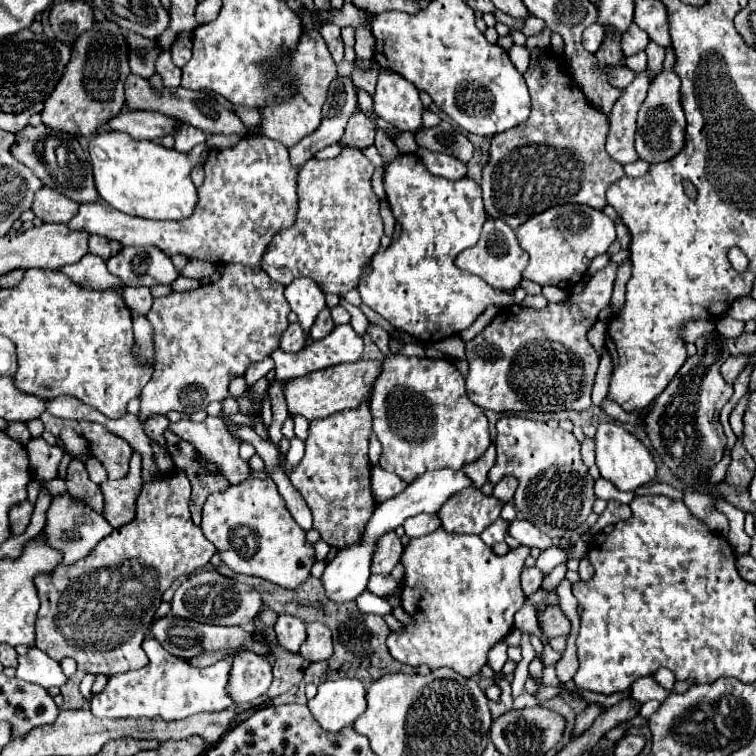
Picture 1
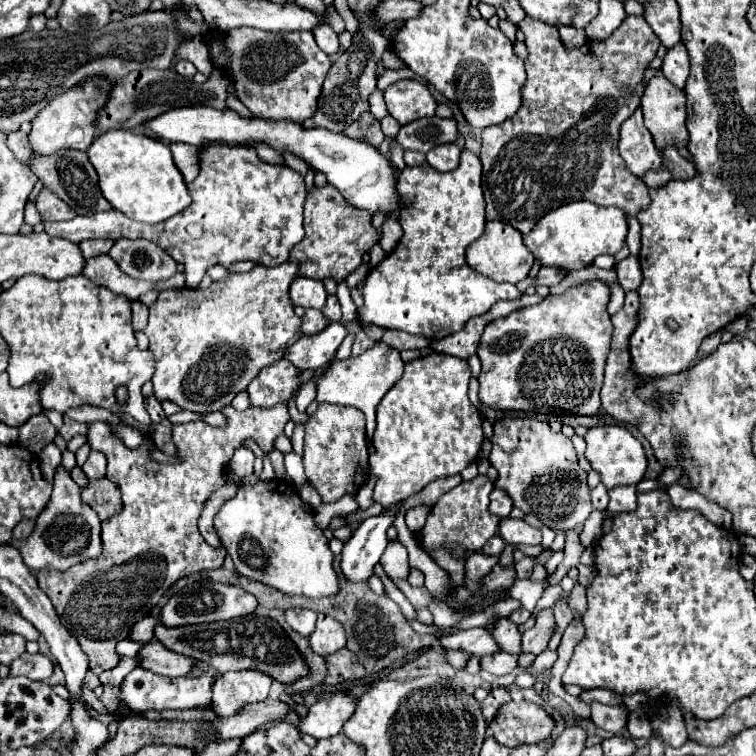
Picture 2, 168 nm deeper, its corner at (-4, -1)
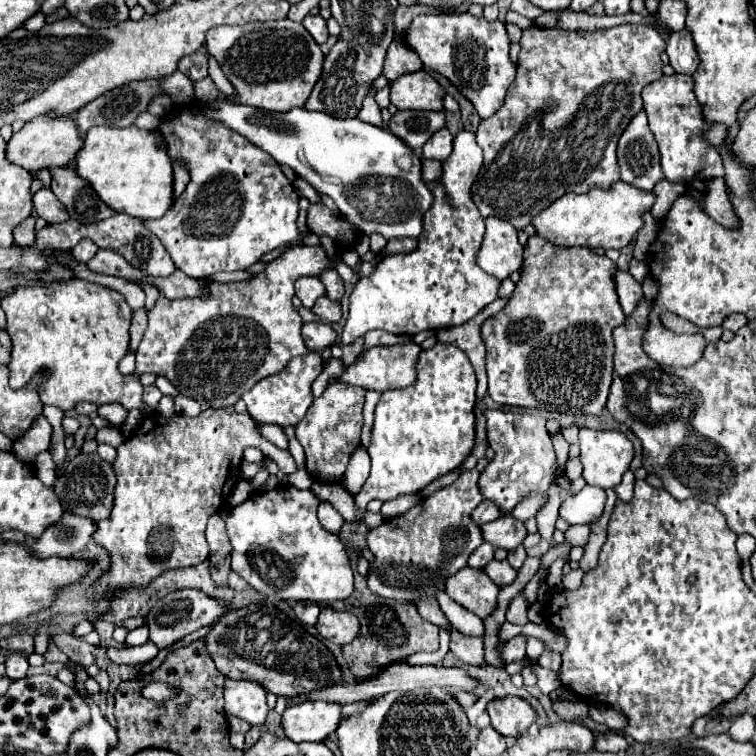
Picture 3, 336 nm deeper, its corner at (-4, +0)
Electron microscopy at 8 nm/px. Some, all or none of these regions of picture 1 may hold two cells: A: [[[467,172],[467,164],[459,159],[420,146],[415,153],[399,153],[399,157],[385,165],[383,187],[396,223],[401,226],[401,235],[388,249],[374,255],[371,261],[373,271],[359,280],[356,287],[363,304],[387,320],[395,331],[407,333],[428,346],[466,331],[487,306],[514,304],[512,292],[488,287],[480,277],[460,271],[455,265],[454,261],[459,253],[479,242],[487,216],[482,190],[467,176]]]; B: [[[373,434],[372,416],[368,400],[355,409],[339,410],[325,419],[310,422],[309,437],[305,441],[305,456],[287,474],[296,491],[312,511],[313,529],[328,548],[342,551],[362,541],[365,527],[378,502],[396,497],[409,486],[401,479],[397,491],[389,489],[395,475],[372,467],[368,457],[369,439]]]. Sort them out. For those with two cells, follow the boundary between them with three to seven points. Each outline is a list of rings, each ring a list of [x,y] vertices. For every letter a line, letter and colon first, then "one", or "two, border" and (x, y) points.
A: two, border (416, 152), (422, 164), (435, 175), (449, 180), (468, 176)
B: two, border (372, 467), (370, 470), (371, 490), (377, 502)

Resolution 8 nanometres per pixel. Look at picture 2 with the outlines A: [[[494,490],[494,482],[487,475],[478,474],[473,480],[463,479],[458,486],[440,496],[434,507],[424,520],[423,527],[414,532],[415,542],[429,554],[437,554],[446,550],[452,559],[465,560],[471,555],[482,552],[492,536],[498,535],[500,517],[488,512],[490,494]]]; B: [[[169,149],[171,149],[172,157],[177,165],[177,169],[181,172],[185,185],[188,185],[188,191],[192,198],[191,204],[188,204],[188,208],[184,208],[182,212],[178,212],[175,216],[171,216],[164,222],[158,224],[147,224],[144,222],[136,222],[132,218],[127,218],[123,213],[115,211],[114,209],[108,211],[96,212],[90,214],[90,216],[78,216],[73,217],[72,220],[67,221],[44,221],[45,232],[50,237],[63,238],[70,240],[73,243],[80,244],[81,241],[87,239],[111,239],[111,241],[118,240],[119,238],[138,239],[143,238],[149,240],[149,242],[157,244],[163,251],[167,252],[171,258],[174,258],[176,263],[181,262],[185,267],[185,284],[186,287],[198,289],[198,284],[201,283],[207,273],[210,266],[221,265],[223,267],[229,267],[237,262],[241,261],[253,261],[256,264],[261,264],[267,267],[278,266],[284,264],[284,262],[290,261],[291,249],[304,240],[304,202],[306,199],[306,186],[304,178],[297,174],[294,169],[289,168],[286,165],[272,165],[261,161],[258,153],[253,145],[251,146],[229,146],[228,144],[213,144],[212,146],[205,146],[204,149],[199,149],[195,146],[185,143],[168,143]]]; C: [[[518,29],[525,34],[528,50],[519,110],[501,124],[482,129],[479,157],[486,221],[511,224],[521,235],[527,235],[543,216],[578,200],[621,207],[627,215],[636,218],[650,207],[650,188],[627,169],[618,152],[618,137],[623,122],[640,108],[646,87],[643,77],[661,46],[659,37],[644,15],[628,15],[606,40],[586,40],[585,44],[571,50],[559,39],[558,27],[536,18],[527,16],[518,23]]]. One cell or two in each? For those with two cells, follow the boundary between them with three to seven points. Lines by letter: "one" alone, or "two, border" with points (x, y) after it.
A: one
B: two, border (201, 149), (198, 152), (198, 173), (187, 184)
C: one

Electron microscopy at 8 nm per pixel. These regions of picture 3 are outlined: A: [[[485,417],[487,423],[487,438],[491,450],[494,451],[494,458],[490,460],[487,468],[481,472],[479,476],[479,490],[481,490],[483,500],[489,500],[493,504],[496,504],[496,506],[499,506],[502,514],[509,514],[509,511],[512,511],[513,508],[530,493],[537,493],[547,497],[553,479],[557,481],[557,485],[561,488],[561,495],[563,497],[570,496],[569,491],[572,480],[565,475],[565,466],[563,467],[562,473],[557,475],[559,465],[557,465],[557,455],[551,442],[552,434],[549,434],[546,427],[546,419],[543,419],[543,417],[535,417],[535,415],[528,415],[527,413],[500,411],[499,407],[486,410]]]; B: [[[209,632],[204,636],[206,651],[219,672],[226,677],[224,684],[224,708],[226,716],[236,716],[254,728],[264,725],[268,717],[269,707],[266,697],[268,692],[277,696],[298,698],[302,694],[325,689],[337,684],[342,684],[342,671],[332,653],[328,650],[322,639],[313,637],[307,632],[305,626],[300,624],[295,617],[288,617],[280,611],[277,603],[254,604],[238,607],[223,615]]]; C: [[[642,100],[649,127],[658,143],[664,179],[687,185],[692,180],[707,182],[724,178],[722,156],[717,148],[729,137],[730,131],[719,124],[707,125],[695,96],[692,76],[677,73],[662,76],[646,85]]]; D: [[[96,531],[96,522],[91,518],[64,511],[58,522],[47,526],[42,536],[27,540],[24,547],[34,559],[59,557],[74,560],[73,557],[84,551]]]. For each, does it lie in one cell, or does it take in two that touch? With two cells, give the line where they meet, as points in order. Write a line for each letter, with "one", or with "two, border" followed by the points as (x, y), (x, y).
A: one
B: two, border (226, 678), (255, 680), (267, 692)
C: one
D: one

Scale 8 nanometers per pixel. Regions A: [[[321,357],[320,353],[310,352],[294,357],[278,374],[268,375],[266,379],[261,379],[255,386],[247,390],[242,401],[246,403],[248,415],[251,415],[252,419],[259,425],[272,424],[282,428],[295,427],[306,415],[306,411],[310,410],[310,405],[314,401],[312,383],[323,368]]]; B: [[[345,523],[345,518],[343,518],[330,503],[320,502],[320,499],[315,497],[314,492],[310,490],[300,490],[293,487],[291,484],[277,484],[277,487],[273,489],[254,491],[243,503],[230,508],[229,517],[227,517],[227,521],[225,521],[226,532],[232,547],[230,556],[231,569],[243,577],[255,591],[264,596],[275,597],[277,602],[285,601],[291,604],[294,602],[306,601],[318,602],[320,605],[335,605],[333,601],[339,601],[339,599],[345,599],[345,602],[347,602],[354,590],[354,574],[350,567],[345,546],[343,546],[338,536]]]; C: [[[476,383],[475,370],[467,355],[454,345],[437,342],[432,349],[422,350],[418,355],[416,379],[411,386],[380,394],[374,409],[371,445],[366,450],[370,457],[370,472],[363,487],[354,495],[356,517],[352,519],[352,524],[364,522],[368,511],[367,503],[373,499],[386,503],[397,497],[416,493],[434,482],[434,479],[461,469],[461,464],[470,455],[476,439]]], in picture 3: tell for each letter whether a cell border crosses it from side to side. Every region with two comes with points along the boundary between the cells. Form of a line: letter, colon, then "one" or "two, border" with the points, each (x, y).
A: one
B: two, border (320, 502), (316, 510), (317, 520), (325, 529), (337, 536)
C: one

